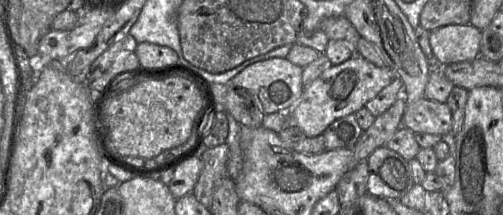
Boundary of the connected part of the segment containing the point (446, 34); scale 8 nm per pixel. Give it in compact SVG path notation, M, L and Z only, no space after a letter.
M451 24L430 31L436 65L471 61L480 56L482 32L472 24Z

